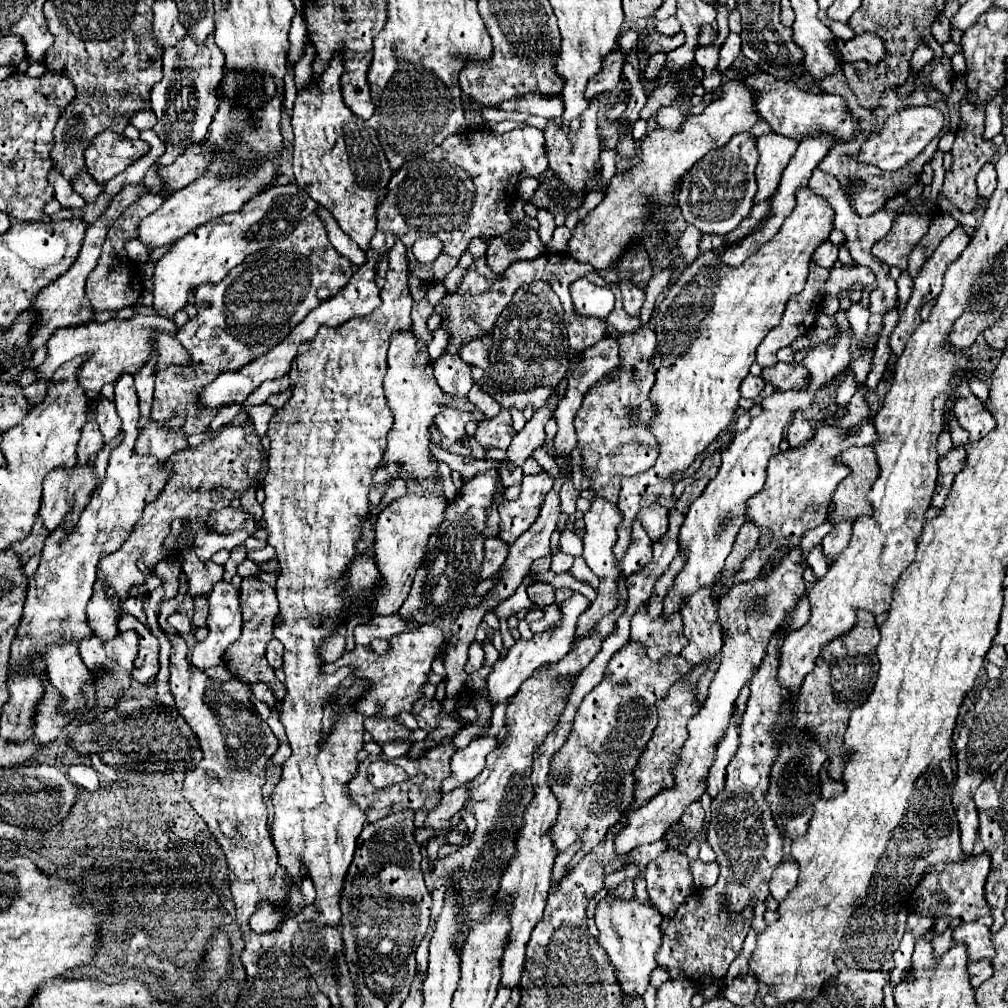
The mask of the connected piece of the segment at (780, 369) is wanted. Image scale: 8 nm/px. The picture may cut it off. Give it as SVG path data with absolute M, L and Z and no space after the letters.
M777 362L771 368L763 368L761 378L769 384L773 384L777 390L785 392L791 388L801 388L807 380L807 370L801 368L801 364L783 364Z

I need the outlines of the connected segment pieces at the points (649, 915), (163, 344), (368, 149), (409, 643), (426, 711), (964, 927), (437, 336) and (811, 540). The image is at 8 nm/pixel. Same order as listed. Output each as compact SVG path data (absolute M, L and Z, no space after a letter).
M607 898L599 904L595 914L599 928L597 942L607 950L609 960L615 968L615 978L623 990L623 1004L629 1006L635 998L641 998L649 986L649 974L657 966L655 952L661 948L661 914L655 908L643 906L637 900L623 902Z
M137 314L129 320L109 320L103 324L89 322L83 326L71 326L71 328L57 328L51 338L47 340L47 356L45 362L35 368L35 374L39 380L49 382L55 370L77 356L87 356L87 360L79 366L77 382L91 392L99 392L103 384L115 382L123 372L135 374L151 356L153 348L159 352L157 368L165 368L169 364L189 364L189 356L185 348L175 340L177 326L173 320L153 316L153 314Z
M335 56L319 82L297 94L291 120L295 132L293 170L299 188L331 210L341 230L349 234L361 250L369 250L369 240L377 224L377 206L387 194L391 168L375 130L343 104L339 86L341 72L341 60Z
M421 626L417 630L395 634L389 640L391 648L385 654L377 654L371 646L355 646L349 652L343 652L343 656L333 662L325 664L325 672L335 672L341 666L353 666L355 676L365 676L371 680L371 692L365 692L365 696L357 702L357 712L363 716L371 716L375 712L383 712L383 716L397 716L403 710L411 710L413 702L423 694L423 686L429 682L431 664L435 658L445 654L447 640L441 628L437 626Z
M437 700L425 702L423 710L415 716L415 718L419 720L419 726L421 726L423 730L431 732L431 730L437 726L437 712L439 712L439 708L441 708L441 702L437 702Z
M983 916L975 922L969 924L959 924L953 930L953 940L955 942L965 942L971 952L971 960L981 960L981 958L995 958L995 944L991 940L991 916Z
M440 325L434 332L431 344L427 347L427 351L429 353L431 361L437 360L442 355L447 344L448 344L447 332L443 328L443 326Z
M825 521L817 528L814 528L805 532L801 540L801 543L799 544L802 550L803 560L805 560L805 562L807 561L807 556L810 550L816 544L821 543L824 536L828 534L833 528L834 528L834 524L828 521Z

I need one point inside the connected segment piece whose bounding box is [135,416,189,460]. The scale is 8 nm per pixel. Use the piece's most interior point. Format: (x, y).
(155, 441)

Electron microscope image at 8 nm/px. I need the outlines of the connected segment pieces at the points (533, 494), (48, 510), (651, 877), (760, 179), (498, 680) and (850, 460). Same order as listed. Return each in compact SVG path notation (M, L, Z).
M546 471L523 476L519 498L499 504L501 514L499 538L503 542L513 544L537 520L539 508L543 506L543 498L550 492L553 484L553 478Z
M75 466L71 472L63 472L57 468L49 472L47 480L43 480L43 496L39 518L45 528L53 532L71 516L77 496L89 496L95 488L91 466Z
M667 848L661 856L647 864L647 892L655 908L673 914L675 908L695 890L689 860L677 848Z
M765 134L757 138L759 164L755 170L757 176L757 194L753 200L755 204L763 202L767 196L771 196L771 192L775 192L775 184L779 184L779 176L783 174L783 168L795 154L795 148L797 142L781 134Z
M575 592L571 598L563 600L561 602L561 612L563 612L563 618L559 622L559 626L543 632L543 634L535 634L531 640L517 640L513 648L509 648L507 656L503 660L499 660L495 666L493 666L493 672L487 676L487 692L489 692L489 704L495 708L497 704L503 704L507 702L517 690L519 686L537 670L541 668L543 664L549 664L549 662L555 662L555 660L561 660L569 650L571 650L571 644L575 642L575 632L577 632L577 620L579 616L587 610L591 602Z
M851 446L839 456L839 460L847 460L847 466L851 466L851 474L837 486L833 494L833 502L837 510L833 516L829 516L829 520L855 522L859 516L871 516L873 506L867 500L867 494L871 490L871 484L879 476L875 448Z

